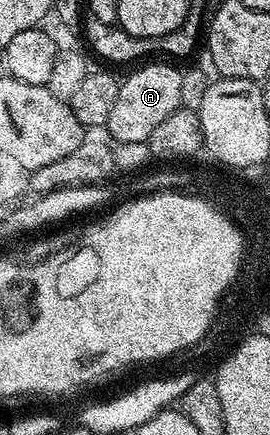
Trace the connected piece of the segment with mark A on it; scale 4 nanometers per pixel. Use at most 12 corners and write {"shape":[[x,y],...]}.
{"shape":[[169,61],[119,82],[104,130],[114,144],[149,142],[182,106]]}

